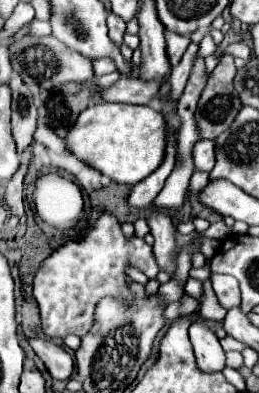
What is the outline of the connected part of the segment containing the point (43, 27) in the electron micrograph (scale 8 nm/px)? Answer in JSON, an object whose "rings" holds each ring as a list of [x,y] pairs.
{"rings":[[[33,19],[31,21],[31,27],[29,27],[29,35],[33,35],[33,37],[47,37],[47,35],[51,35],[49,23],[47,21],[39,21],[39,19]]]}

